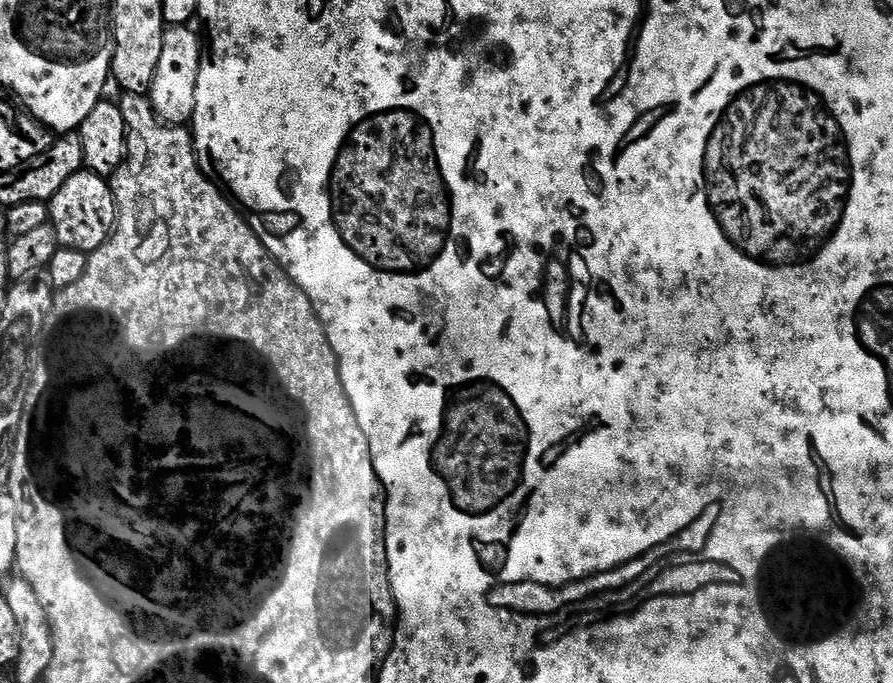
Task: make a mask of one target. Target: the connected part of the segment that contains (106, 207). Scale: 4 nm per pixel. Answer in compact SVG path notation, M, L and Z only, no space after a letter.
M81 170L74 174L74 178L70 178L50 201L50 223L61 248L89 254L98 251L116 227L116 199L111 183L96 172Z

